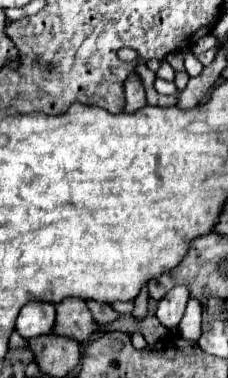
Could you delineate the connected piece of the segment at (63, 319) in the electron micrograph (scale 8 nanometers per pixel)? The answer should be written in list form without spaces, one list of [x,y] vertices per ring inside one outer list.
[[[66,297],[56,305],[56,323],[54,333],[64,337],[74,337],[80,343],[92,337],[92,313],[86,303],[76,297]]]

